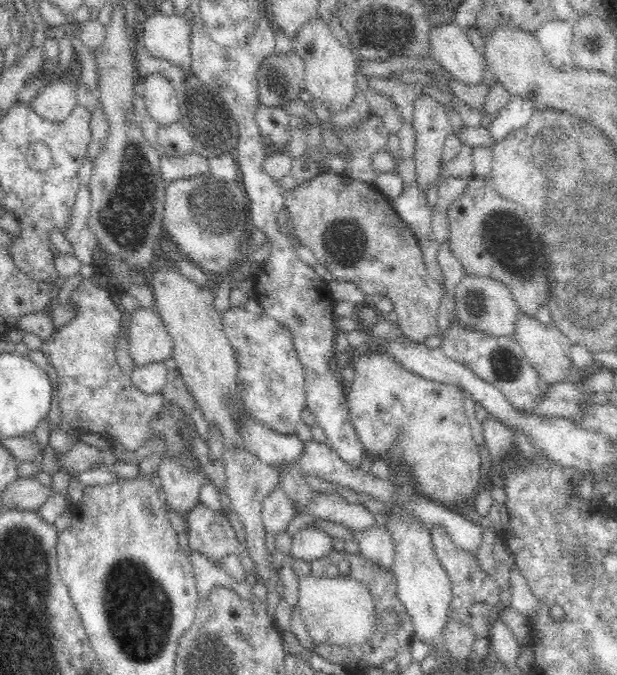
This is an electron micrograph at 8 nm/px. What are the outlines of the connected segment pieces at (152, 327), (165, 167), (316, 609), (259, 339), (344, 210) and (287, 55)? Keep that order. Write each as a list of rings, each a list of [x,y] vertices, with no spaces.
[[[140,305],[134,310],[128,339],[137,366],[148,366],[173,358],[174,339],[154,307]]]
[[[190,151],[183,155],[162,155],[159,157],[159,171],[163,181],[171,183],[206,175],[209,166],[206,158]]]
[[[308,574],[299,579],[299,611],[311,640],[312,651],[320,646],[362,645],[378,623],[375,606],[368,589],[357,580],[320,578]]]
[[[254,298],[246,300],[243,306],[222,312],[221,317],[224,332],[232,345],[237,361],[236,393],[241,397],[246,412],[277,433],[294,435],[296,425],[301,422],[305,409],[305,377],[289,332],[277,320],[268,316]]]
[[[326,169],[294,192],[284,191],[288,208],[288,227],[299,245],[308,247],[318,266],[330,272],[333,281],[350,282],[370,301],[373,296],[387,298],[397,315],[396,323],[411,341],[423,342],[428,336],[438,335],[438,310],[444,288],[430,278],[423,253],[413,229],[395,214],[391,201],[380,194],[371,183],[352,180],[345,173],[334,174]]]
[[[294,51],[278,53],[271,52],[259,65],[256,71],[258,98],[260,105],[280,107],[286,100],[299,98],[299,93],[305,88],[303,60]]]

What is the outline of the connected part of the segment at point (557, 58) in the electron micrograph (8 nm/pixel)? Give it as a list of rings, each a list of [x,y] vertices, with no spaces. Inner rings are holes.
[[[555,18],[534,31],[551,67],[558,72],[568,72],[574,67],[571,52],[572,27],[572,23]]]

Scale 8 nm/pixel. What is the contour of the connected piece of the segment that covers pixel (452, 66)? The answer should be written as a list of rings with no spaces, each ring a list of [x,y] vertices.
[[[457,23],[432,28],[432,58],[443,66],[448,77],[474,86],[484,81],[487,66],[483,54],[463,34]]]

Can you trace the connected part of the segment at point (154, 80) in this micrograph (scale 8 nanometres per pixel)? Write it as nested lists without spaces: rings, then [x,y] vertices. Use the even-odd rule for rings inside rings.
[[[160,73],[149,74],[142,81],[145,83],[143,99],[147,108],[146,118],[156,121],[158,125],[178,121],[179,104],[170,81]]]

